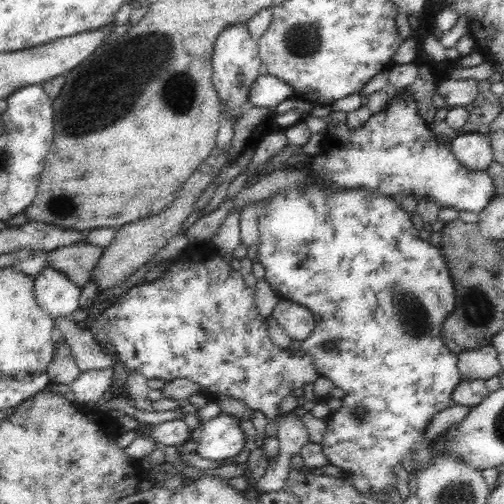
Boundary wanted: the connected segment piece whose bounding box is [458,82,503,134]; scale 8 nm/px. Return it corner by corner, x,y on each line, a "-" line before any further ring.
481,82
481,92
477,100
473,102
474,109
469,113
468,120
459,133
489,132
490,123
498,116
503,108
500,107
501,97
493,94
487,82

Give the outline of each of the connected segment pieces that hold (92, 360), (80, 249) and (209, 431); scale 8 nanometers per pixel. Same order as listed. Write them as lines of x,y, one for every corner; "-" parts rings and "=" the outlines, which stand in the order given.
62,316
55,320
55,330
60,332
62,338
70,345
81,373
106,370
116,364
90,332
80,328
71,316
=
84,241
63,246
49,252
46,266
58,269
77,287
83,287
90,281
102,250
102,247
=
220,413
202,423
202,433
196,453
208,460
226,460
240,454
246,446
246,435
238,417

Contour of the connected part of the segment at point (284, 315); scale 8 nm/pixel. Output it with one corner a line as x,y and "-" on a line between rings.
282,298
273,312
273,318
280,324
292,341
304,341
315,330
315,319
308,308

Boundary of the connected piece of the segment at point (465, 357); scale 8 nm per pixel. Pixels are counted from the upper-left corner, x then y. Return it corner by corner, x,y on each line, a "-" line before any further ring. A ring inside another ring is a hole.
491,344
481,349
463,349
458,354
458,371
461,380
484,381
503,372
498,361
498,351

